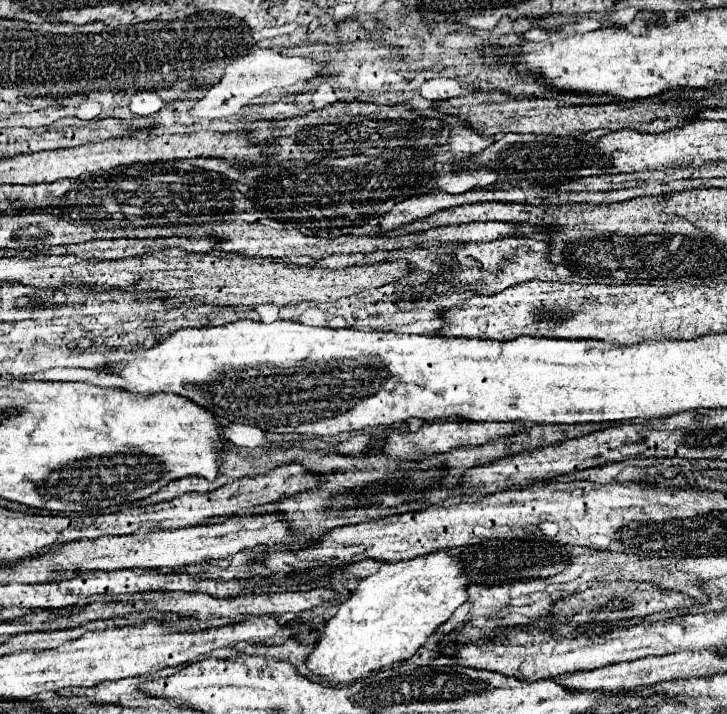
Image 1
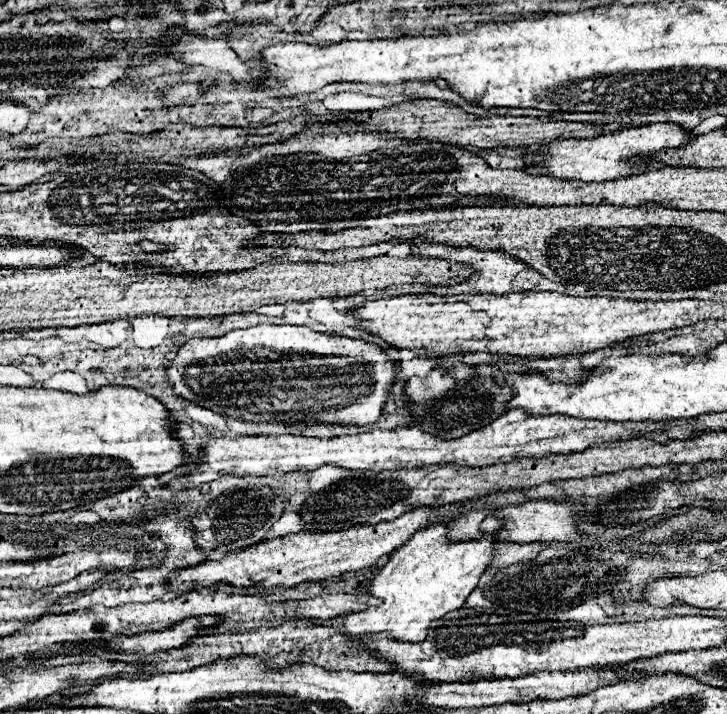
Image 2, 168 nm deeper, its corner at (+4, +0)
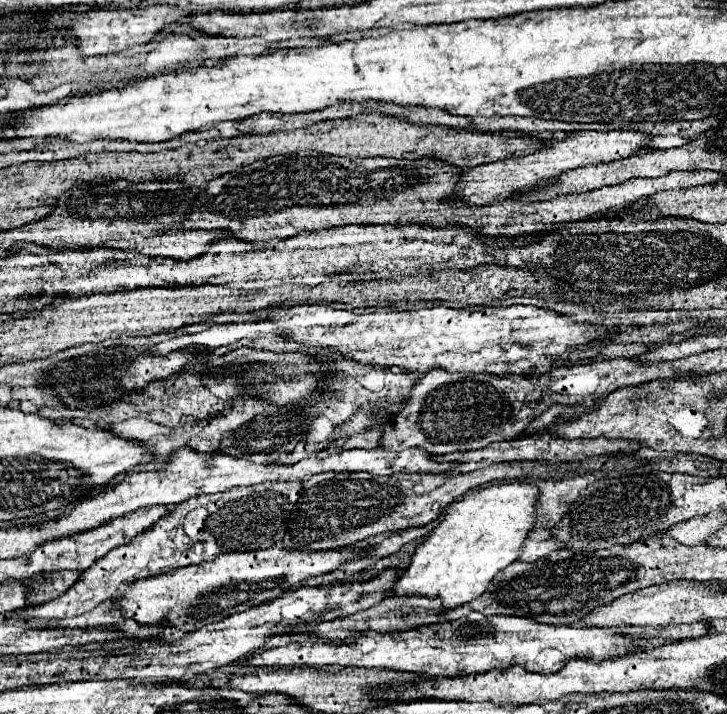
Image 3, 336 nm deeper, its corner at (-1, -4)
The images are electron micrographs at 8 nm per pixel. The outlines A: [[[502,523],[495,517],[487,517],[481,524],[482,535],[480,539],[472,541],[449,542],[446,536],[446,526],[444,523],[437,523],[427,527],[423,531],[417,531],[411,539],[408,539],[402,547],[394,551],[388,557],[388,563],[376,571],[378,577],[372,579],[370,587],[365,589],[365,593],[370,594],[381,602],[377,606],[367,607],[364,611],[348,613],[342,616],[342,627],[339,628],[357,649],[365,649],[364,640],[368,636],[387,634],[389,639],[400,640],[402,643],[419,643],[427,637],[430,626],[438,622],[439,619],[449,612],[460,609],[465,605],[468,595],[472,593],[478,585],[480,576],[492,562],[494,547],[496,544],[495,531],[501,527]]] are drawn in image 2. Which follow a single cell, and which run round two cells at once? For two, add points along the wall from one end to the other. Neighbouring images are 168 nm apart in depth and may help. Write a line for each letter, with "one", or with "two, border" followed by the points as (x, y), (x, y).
A: one

